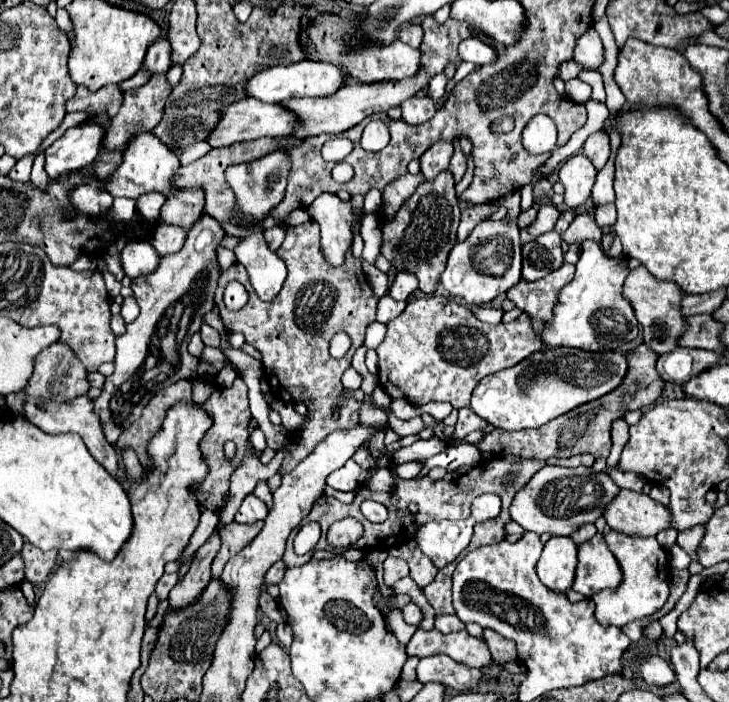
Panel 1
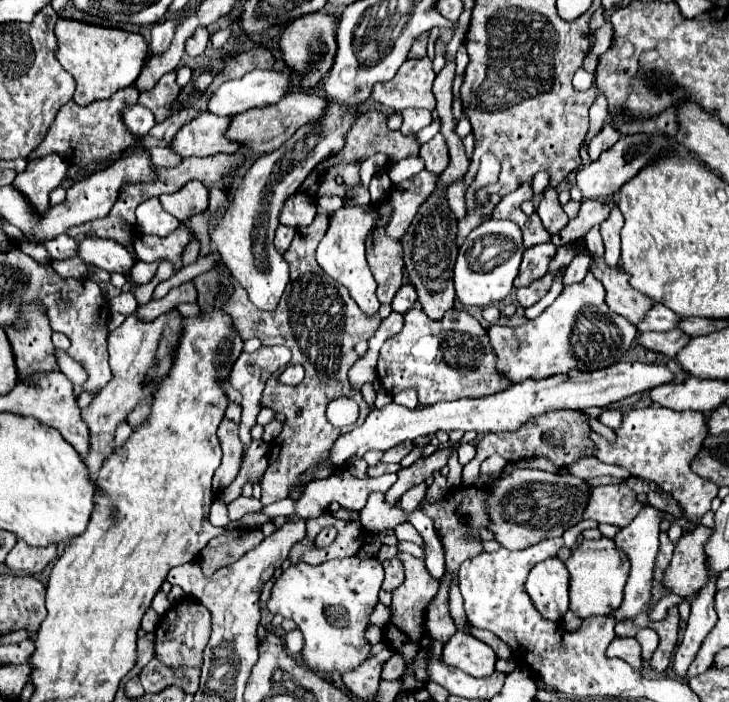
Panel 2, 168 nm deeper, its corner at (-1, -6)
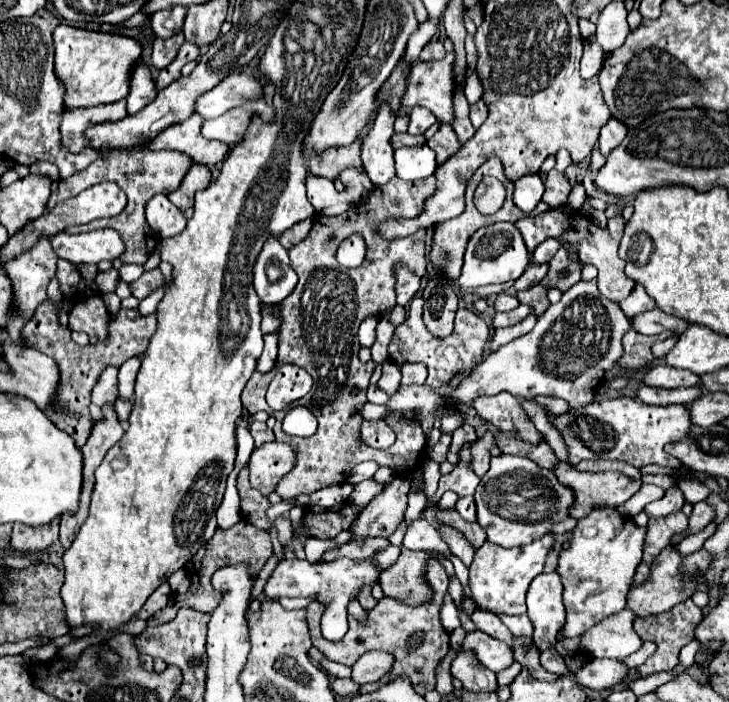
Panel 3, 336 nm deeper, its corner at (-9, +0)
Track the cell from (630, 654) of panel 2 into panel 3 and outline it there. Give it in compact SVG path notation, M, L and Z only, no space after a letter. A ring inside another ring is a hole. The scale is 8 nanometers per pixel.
M630 609L600 621L592 629L582 635L580 649L594 657L608 657L608 659L624 659L630 653L642 647L642 639L634 633L634 619L638 615Z

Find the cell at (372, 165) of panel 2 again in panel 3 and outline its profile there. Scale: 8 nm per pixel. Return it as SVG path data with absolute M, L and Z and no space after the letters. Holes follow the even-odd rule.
M396 133L390 141L392 141L392 149L400 149L400 147L424 145L426 137L424 135L410 135L410 133Z

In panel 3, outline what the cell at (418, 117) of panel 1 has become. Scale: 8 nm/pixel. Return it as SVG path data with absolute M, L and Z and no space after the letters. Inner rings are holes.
M414 107L412 113L410 113L408 133L410 133L410 135L420 135L420 133L424 133L434 121L436 121L436 117L434 117L434 113L430 113L430 109L426 109L426 107Z

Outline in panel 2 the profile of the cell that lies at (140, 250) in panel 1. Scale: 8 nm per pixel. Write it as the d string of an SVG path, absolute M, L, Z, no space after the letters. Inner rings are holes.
M82 239L76 249L78 257L92 267L100 267L106 271L116 273L128 273L134 265L134 257L128 253L128 249L112 239Z

